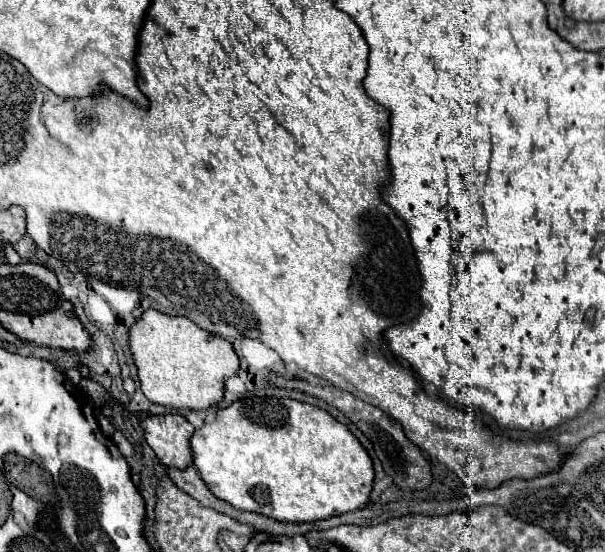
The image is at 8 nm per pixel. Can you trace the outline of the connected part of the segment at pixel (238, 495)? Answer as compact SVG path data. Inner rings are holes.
M246 398L246 400L238 400L222 410L218 410L216 418L210 422L204 422L202 428L198 428L192 438L190 438L190 448L192 448L192 462L200 474L200 478L206 482L206 486L210 488L210 492L214 496L218 496L220 500L228 502L230 506L234 506L236 510L244 510L244 512L256 512L256 514L264 514L268 518L274 518L278 522L316 522L316 520L324 520L330 516L338 516L344 512L352 512L362 508L372 492L372 482L374 482L374 468L372 468L372 460L366 454L366 450L360 446L360 442L352 436L352 432L336 422L328 412L310 406L310 404L302 404L298 400L290 400L290 398Z

